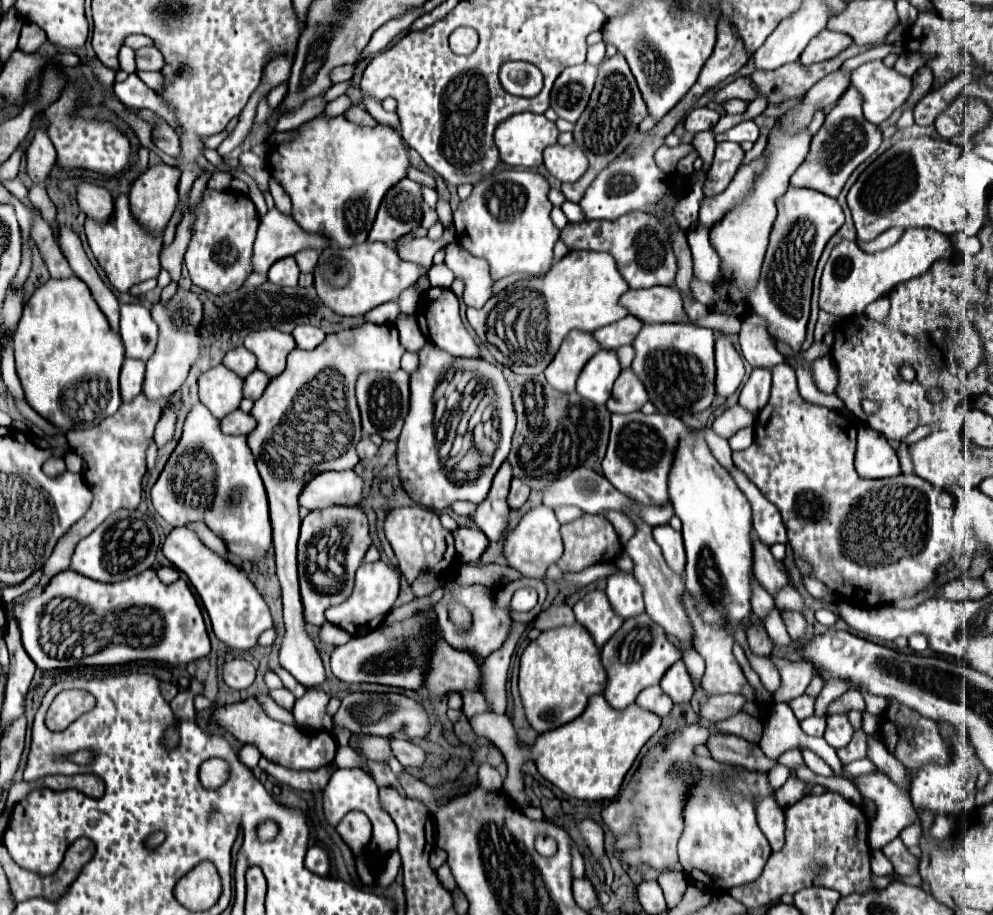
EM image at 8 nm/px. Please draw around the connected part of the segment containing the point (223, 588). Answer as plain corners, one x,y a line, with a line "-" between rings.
184,526
172,528
162,544
162,554
190,578
210,616
216,638
222,640
231,650
246,651
254,647
258,636
273,627
270,610
248,574
240,566
226,562
222,556
206,548
192,530

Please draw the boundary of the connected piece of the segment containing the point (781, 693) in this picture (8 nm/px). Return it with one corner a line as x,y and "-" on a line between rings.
772,654
766,658
770,658
770,662
776,666
776,670
780,672
780,678
782,678
782,686
776,690
776,694
772,694
774,702
788,702
788,700
804,694
806,686
816,676
816,668
808,662
792,662
786,658
772,656

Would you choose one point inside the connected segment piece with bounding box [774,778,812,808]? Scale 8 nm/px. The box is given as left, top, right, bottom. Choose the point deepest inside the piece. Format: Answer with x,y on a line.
794,789

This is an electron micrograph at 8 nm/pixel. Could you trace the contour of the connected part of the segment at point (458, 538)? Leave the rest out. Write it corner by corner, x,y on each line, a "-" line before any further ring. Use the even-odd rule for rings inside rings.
458,528
452,532
456,542
456,554
460,562
480,562
482,552
488,546
488,538
476,528

